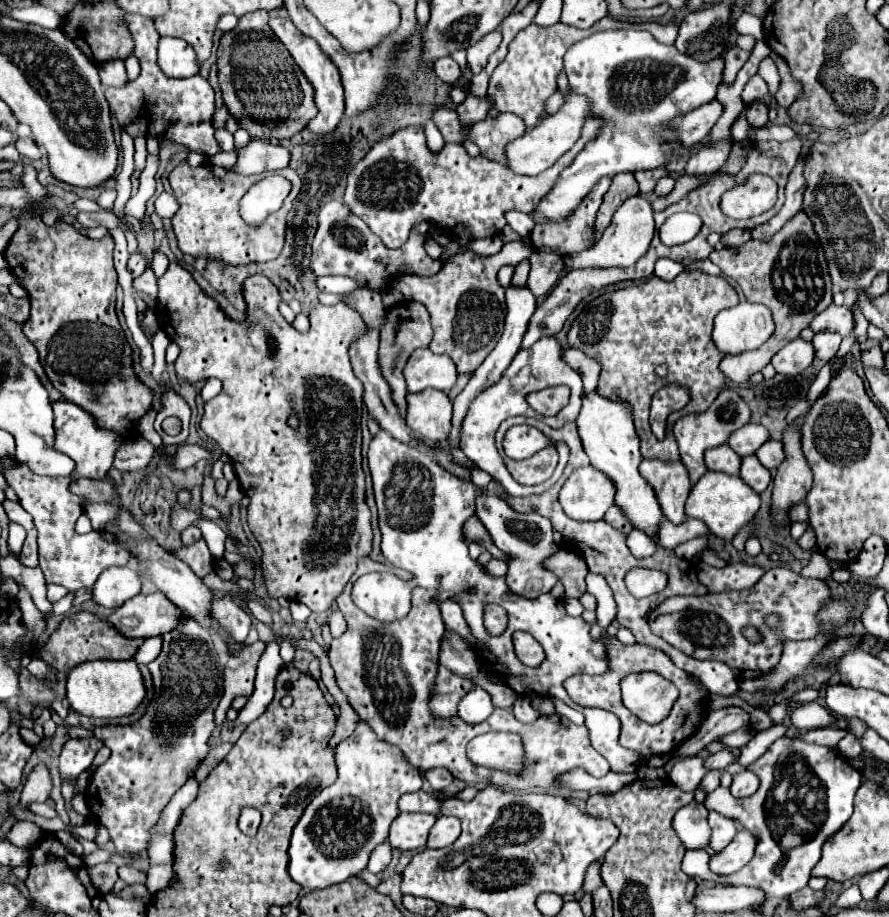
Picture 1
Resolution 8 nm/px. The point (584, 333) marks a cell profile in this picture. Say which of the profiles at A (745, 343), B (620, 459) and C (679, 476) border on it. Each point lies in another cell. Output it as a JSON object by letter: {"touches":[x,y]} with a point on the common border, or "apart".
{"A":{"touches":[712,328]},"B":{"touches":[631,417]},"C":{"touches":[661,459]}}

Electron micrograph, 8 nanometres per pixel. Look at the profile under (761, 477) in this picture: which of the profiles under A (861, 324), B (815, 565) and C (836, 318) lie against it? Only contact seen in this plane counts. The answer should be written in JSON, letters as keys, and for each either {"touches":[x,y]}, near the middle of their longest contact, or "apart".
{"A":"apart","B":"apart","C":"apart"}

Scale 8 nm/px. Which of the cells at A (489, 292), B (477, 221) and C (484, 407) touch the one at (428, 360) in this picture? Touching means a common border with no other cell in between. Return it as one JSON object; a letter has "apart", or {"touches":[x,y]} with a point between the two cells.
{"A":{"touches":[447,357]},"B":"apart","C":"apart"}

